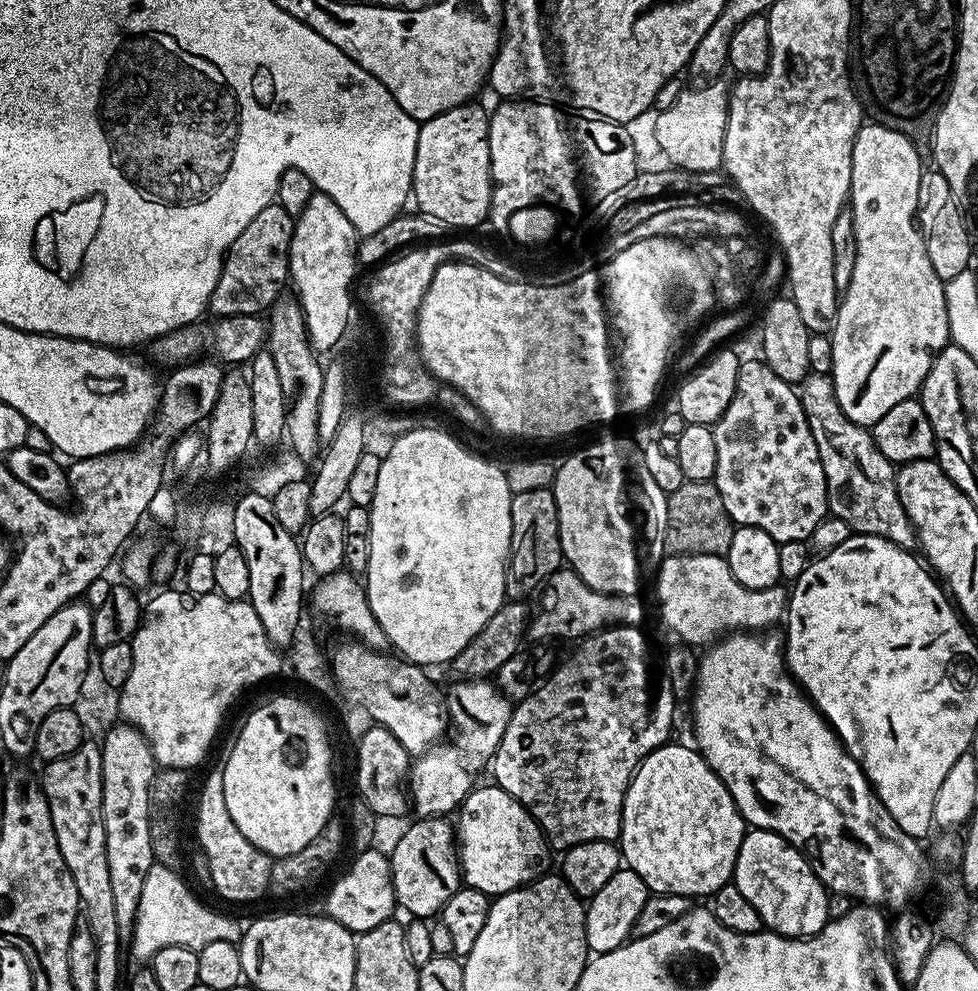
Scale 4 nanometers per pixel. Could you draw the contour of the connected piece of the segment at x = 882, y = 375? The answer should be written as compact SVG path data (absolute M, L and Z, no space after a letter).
M861 123L852 155L850 207L854 218L856 257L850 286L843 289L840 309L832 325L831 378L842 406L842 414L858 426L871 429L898 402L913 399L919 393L936 355L950 343L950 322L946 314L945 281L935 273L927 253L925 233L918 223L921 153L912 140L884 124Z

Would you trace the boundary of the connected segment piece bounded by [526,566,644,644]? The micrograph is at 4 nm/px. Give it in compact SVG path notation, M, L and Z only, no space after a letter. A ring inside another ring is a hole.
M567 566L558 569L554 577L555 584L556 592L552 588L545 587L539 593L540 609L537 612L533 611L528 621L526 636L529 641L532 639L536 644L542 644L548 642L544 640L554 638L575 641L591 636L593 632L601 632L603 628L643 625L644 608L640 605L639 595L611 596L590 590L590 586L586 586L586 582L582 582L582 578L578 578L578 574ZM556 612L560 615L560 628L556 628Z

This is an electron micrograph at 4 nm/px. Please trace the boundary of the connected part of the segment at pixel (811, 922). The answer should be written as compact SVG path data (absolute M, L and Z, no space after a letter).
M752 828L745 831L738 850L734 883L758 910L764 928L779 936L807 938L818 934L827 926L828 897L823 882L814 874L808 860L795 846L770 830Z

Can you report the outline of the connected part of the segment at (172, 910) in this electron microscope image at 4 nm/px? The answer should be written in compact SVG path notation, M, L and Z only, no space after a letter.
M153 863L146 882L142 885L142 898L138 902L138 914L132 927L130 943L132 956L136 962L148 962L158 950L166 946L186 946L202 949L210 942L228 942L236 944L242 935L241 925L236 925L228 916L207 908L190 889L184 885L176 868L167 868Z

